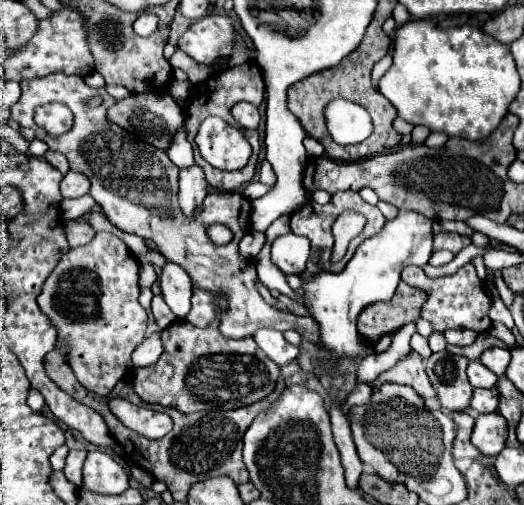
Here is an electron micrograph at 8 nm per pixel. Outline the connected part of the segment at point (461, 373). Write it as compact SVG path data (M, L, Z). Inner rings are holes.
M449 351L433 353L425 361L425 371L437 391L439 405L449 413L471 411L469 401L473 395L473 387L465 375L467 363L469 359L453 355Z

